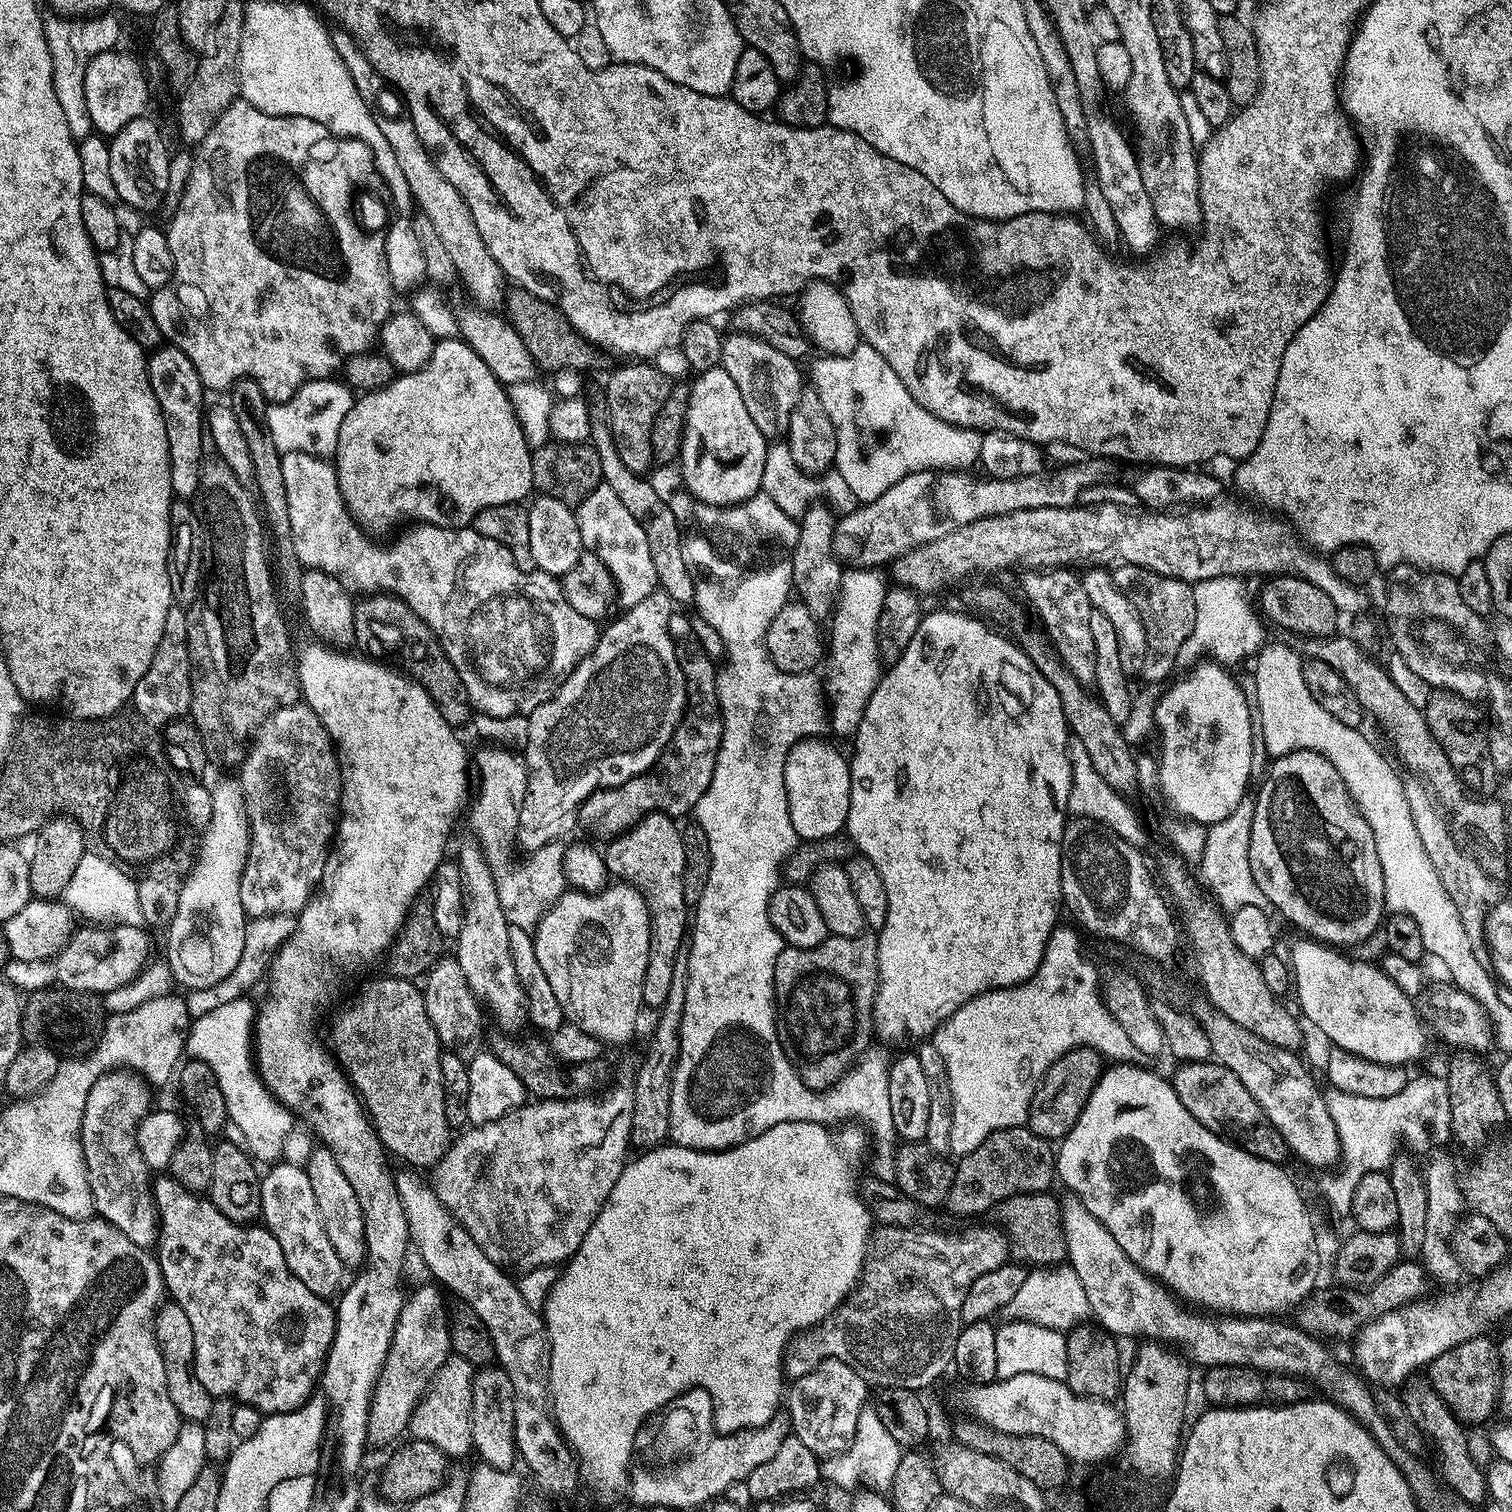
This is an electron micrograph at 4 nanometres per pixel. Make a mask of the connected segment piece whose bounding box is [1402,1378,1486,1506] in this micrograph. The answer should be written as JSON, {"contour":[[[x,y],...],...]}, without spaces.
{"contour":[[[1409,1378],[1404,1381],[1402,1399],[1407,1413],[1423,1430],[1434,1447],[1434,1452],[1436,1448],[1436,1456],[1440,1459],[1439,1475],[1443,1483],[1468,1504],[1483,1505],[1486,1500],[1486,1472],[1470,1458],[1467,1450],[1468,1432],[1465,1425],[1456,1419],[1456,1415],[1448,1409],[1446,1402],[1442,1402],[1442,1398],[1427,1378],[1416,1379]]]}

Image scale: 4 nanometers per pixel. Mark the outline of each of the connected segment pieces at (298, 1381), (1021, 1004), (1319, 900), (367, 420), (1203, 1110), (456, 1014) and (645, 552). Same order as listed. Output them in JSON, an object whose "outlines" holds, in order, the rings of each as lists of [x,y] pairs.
{"outlines":[[[[165,1178],[157,1179],[154,1184],[156,1208],[158,1211],[158,1259],[160,1272],[164,1276],[164,1286],[167,1295],[186,1313],[186,1319],[194,1330],[194,1358],[192,1363],[198,1382],[206,1386],[206,1390],[215,1398],[217,1396],[231,1396],[233,1400],[249,1408],[256,1408],[262,1414],[273,1412],[292,1412],[300,1408],[308,1401],[308,1397],[317,1391],[320,1373],[324,1371],[324,1360],[328,1357],[328,1351],[332,1345],[332,1339],[336,1333],[336,1310],[327,1299],[314,1290],[309,1290],[303,1282],[298,1282],[294,1274],[286,1266],[282,1258],[282,1246],[278,1246],[278,1238],[270,1234],[263,1226],[245,1226],[235,1224],[228,1220],[226,1214],[222,1214],[211,1202],[211,1199],[195,1192],[187,1192],[176,1180]]],[[[1057,928],[1050,934],[1048,945],[1044,951],[1042,962],[1038,966],[1038,970],[1026,982],[1015,984],[1013,988],[993,988],[987,992],[976,996],[970,1002],[966,1002],[966,1006],[962,1006],[957,1010],[946,1022],[948,1028],[948,1048],[946,1047],[946,1059],[948,1061],[948,1081],[950,1082],[950,1094],[952,1095],[952,1125],[950,1126],[950,1146],[948,1152],[953,1157],[959,1158],[970,1154],[970,1150],[974,1150],[978,1146],[982,1146],[982,1142],[986,1138],[990,1138],[990,1134],[994,1134],[1003,1128],[1019,1128],[1028,1123],[1028,1107],[1030,1102],[1036,1097],[1036,1089],[1039,1088],[1041,1080],[1048,1067],[1062,1055],[1072,1048],[1085,1046],[1095,1049],[1100,1053],[1101,1057],[1112,1059],[1112,1062],[1123,1062],[1133,1066],[1140,1066],[1145,1063],[1146,1057],[1142,1050],[1138,1050],[1138,1046],[1134,1046],[1134,1042],[1130,1042],[1126,1038],[1126,1030],[1122,1030],[1122,1026],[1118,1026],[1118,1022],[1114,1018],[1114,1014],[1110,1014],[1110,1010],[1104,1004],[1104,997],[1101,989],[1098,987],[1098,976],[1096,980],[1096,968],[1080,953],[1080,940],[1076,937],[1076,932],[1072,928]]],[[[1298,750],[1285,756],[1275,757],[1271,761],[1272,769],[1268,772],[1268,777],[1264,780],[1264,785],[1260,788],[1260,793],[1256,796],[1256,809],[1252,812],[1252,829],[1248,832],[1248,872],[1252,875],[1252,880],[1256,883],[1256,888],[1289,920],[1292,924],[1297,924],[1309,937],[1325,942],[1330,946],[1344,946],[1340,944],[1354,944],[1367,938],[1367,936],[1377,935],[1382,921],[1386,915],[1384,906],[1384,879],[1382,878],[1382,862],[1378,862],[1378,846],[1374,846],[1374,834],[1362,818],[1362,814],[1353,804],[1338,770],[1334,770],[1331,762],[1322,754],[1311,752],[1310,750]]],[[[457,338],[454,340],[436,340],[433,346],[433,354],[429,358],[429,362],[424,368],[419,369],[416,372],[405,372],[397,375],[395,380],[390,382],[390,386],[386,386],[382,390],[377,392],[366,392],[357,395],[352,401],[350,406],[350,414],[346,414],[346,418],[342,418],[342,430],[338,430],[338,450],[334,457],[334,467],[336,469],[336,477],[338,478],[338,486],[340,487],[340,493],[344,499],[344,507],[347,508],[348,513],[351,514],[352,519],[364,529],[365,532],[371,534],[373,537],[384,536],[391,528],[399,526],[403,520],[416,520],[417,525],[421,524],[437,524],[440,528],[463,528],[471,525],[475,521],[476,516],[483,510],[483,508],[493,508],[494,506],[502,506],[503,504],[514,504],[523,501],[523,496],[527,492],[533,491],[532,487],[532,453],[533,449],[528,448],[526,438],[523,434],[523,428],[519,424],[518,418],[515,416],[515,412],[512,409],[511,403],[508,400],[508,391],[501,384],[498,378],[494,378],[494,374],[490,374],[490,366],[486,366],[486,362],[482,362],[482,358],[478,358],[478,354],[474,354],[474,350],[468,344],[465,344],[463,340]]],[[[1189,1060],[1179,1065],[1173,1076],[1170,1076],[1172,1088],[1178,1094],[1182,1106],[1202,1122],[1202,1126],[1209,1128],[1211,1132],[1217,1132],[1245,1148],[1256,1156],[1263,1157],[1278,1165],[1285,1163],[1284,1159],[1290,1156],[1288,1143],[1282,1138],[1282,1134],[1266,1118],[1262,1106],[1254,1102],[1254,1094],[1242,1086],[1242,1078],[1234,1074],[1225,1064],[1207,1060]]],[[[441,958],[437,960],[429,968],[422,982],[424,982],[424,984],[422,983],[422,991],[424,993],[424,1001],[426,1002],[426,1014],[430,1014],[430,1022],[438,1034],[441,1049],[445,1052],[458,1054],[458,1058],[462,1058],[465,1062],[475,1058],[486,1044],[486,1036],[484,1040],[484,1020],[486,1021],[486,1016],[482,1011],[479,999],[470,990],[470,986],[466,982],[466,976],[462,974],[460,963],[455,958],[448,958],[448,960],[447,958]]],[[[601,482],[586,499],[575,505],[574,511],[585,549],[602,558],[616,583],[619,603],[624,603],[625,609],[633,608],[635,604],[642,602],[642,598],[646,598],[646,594],[657,591],[654,561],[650,558],[646,533],[642,526],[638,526],[634,514],[630,514],[630,510],[622,506],[618,494],[614,494],[608,484]]]]}

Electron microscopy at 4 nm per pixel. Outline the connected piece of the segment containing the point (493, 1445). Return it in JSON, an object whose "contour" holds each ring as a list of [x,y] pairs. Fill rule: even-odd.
{"contour":[[[480,1366],[472,1377],[472,1446],[492,1468],[508,1468],[517,1463],[514,1426],[514,1382],[499,1366]]]}

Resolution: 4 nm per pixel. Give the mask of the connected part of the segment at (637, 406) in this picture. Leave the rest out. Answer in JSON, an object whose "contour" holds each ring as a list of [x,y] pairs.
{"contour":[[[624,362],[608,376],[608,388],[603,389],[608,404],[608,425],[622,462],[629,470],[644,474],[653,467],[650,430],[654,427],[654,414],[658,414],[670,387],[667,380],[652,362]]]}

